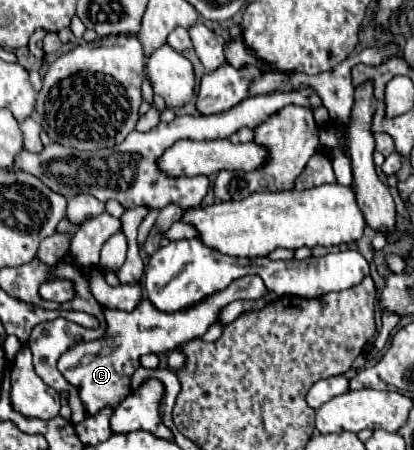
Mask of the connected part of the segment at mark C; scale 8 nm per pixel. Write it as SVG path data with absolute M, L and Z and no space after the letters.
M253 274L233 280L225 290L211 294L209 298L201 300L197 306L189 306L189 310L179 310L177 314L161 314L161 310L157 310L147 298L141 298L141 302L131 312L103 308L103 314L107 316L107 324L109 324L107 336L95 342L81 342L69 348L59 358L57 368L71 386L77 386L87 416L101 412L105 406L117 408L131 394L129 382L133 372L139 368L139 358L143 354L161 354L181 348L185 342L193 338L201 338L207 332L207 328L217 320L219 310L225 308L229 302L261 300L265 294L267 288L263 280L257 274Z

